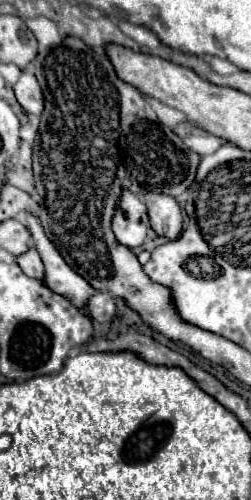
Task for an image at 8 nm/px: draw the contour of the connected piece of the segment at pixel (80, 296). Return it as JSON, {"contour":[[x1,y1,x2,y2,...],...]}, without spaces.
{"contour":[[26,212,24,222,26,222,26,228,32,236,32,242,34,242,36,250,40,252,42,262,44,262,44,284,52,292,66,296,82,314,86,314,86,300,94,294,90,284,86,284,86,280,82,280,82,276,78,276,62,260,62,256,58,254,54,244,48,240,48,236,44,234,44,230,42,230,42,226,34,214]]}

